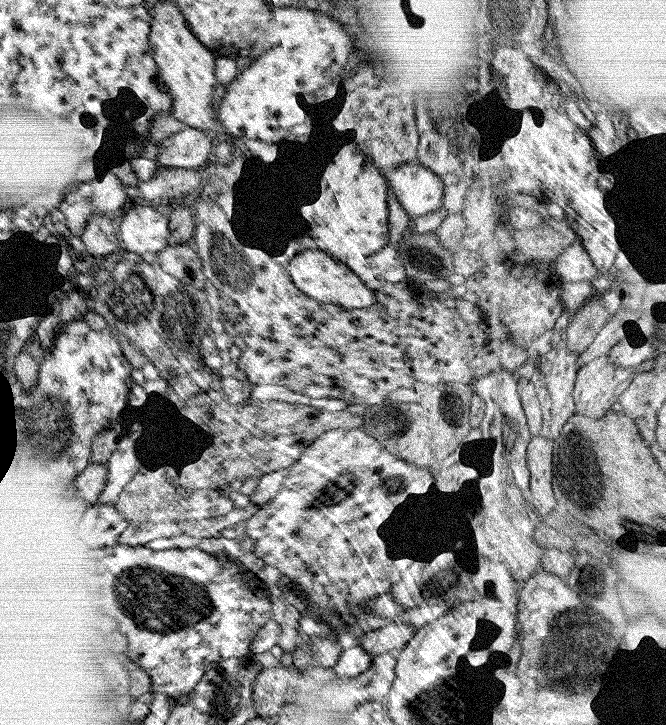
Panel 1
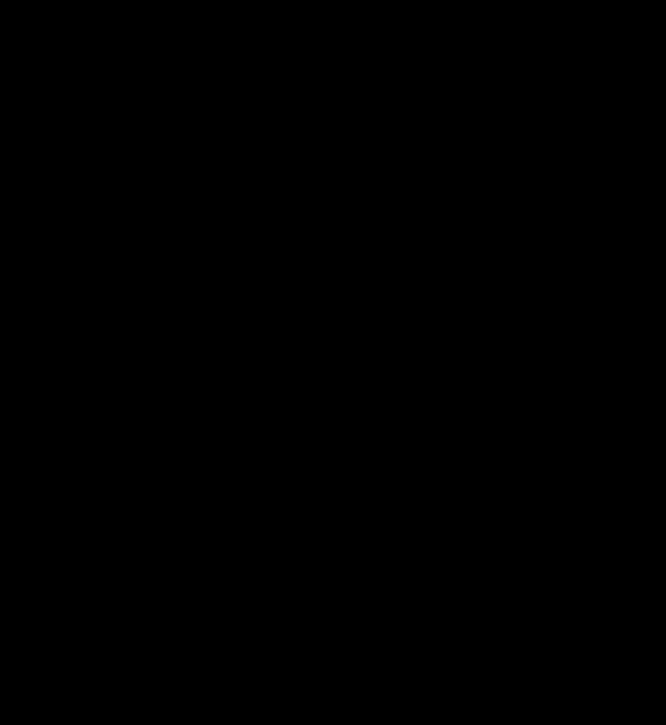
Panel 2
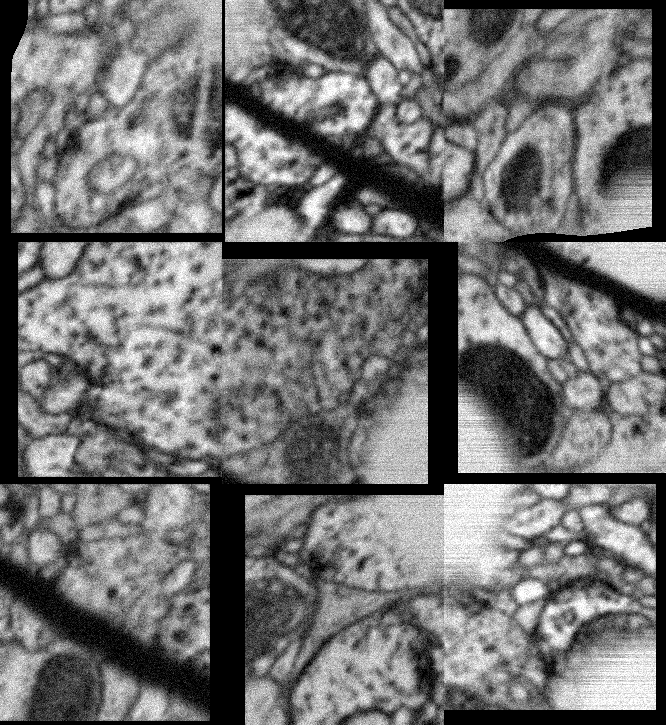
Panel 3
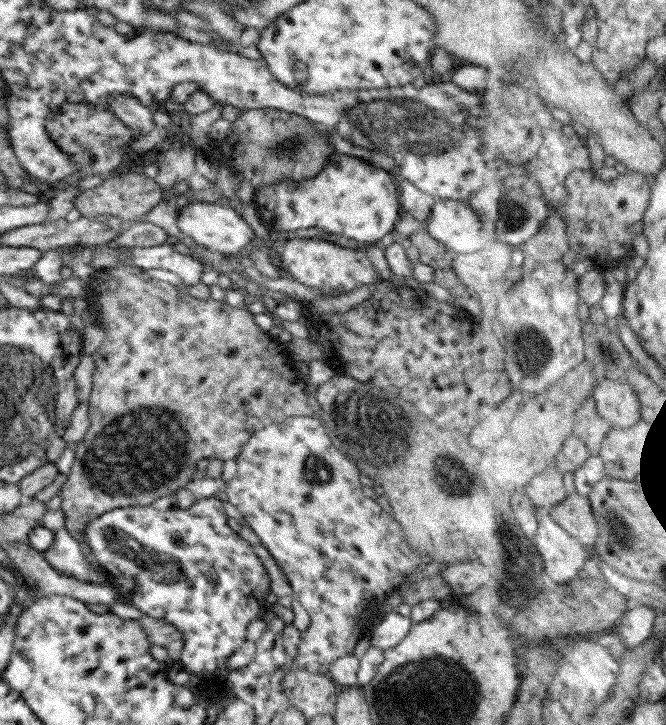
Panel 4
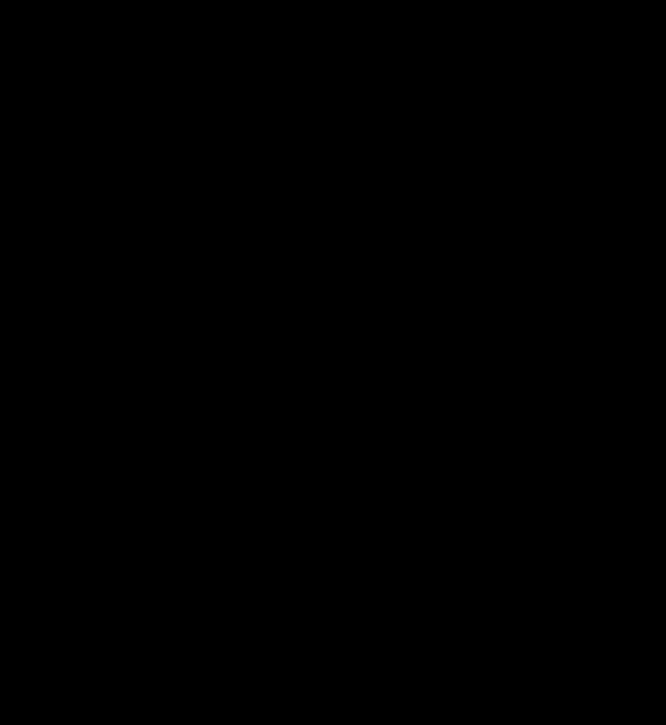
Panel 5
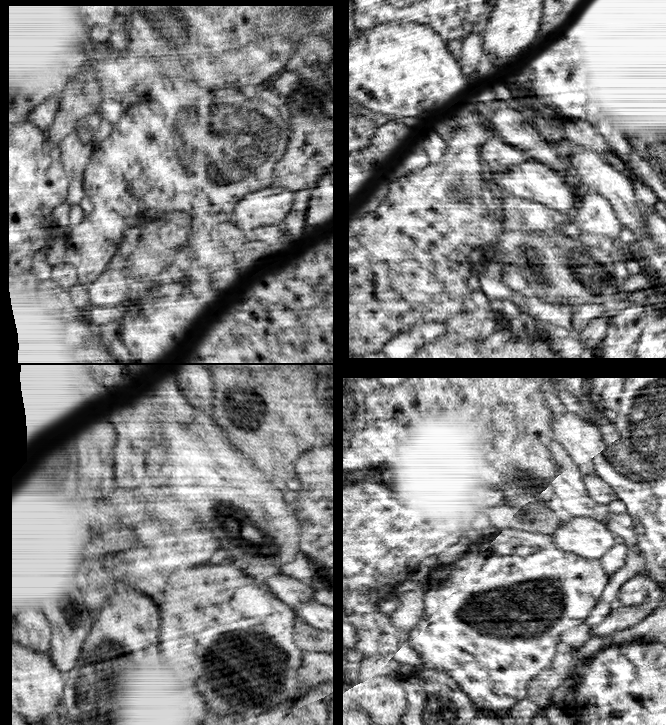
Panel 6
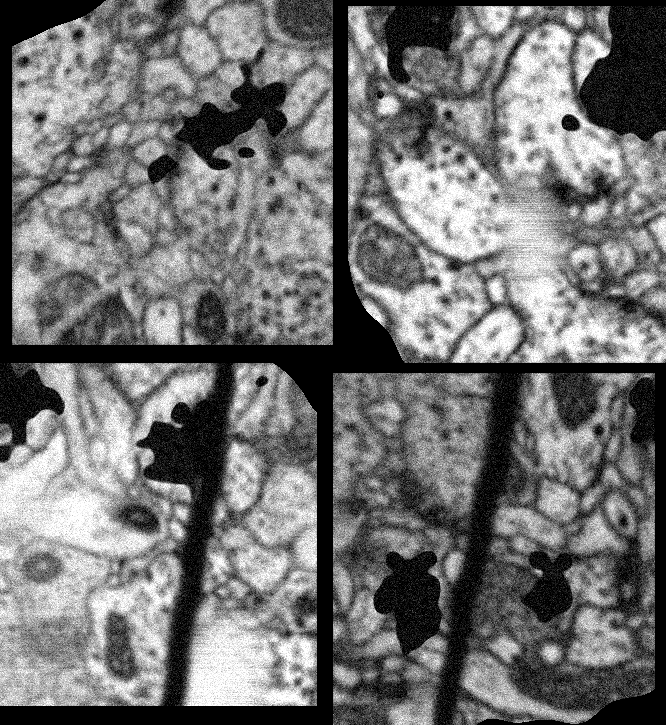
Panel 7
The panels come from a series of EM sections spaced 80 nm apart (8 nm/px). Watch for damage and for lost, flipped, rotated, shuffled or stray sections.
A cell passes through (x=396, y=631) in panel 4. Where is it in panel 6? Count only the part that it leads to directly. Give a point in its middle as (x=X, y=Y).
(x=323, y=618)

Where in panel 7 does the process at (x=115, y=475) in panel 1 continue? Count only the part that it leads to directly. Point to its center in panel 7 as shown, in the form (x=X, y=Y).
(x=503, y=521)

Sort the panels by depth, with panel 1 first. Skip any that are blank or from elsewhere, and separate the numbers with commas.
1, 6, 7, 3, 4

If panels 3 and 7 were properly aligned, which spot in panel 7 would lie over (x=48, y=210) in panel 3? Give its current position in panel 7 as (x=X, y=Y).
(x=69, y=178)

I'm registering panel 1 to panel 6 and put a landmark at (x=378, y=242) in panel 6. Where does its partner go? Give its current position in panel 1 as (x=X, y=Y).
(x=321, y=328)

